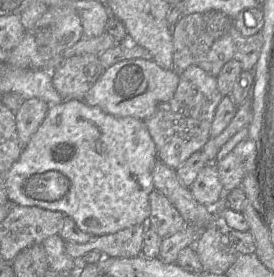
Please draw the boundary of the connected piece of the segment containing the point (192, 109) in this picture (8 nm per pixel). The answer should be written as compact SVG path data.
M189 66L179 75L176 91L166 103L160 104L155 114L143 120L156 145L158 159L172 169L178 169L194 153L202 151L210 137L210 129L216 108L223 96L217 87L217 78L209 75L198 66Z

